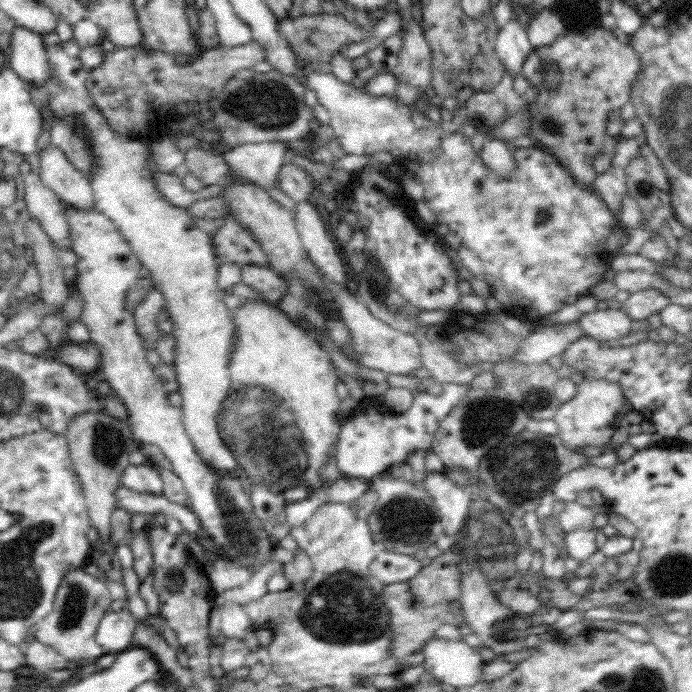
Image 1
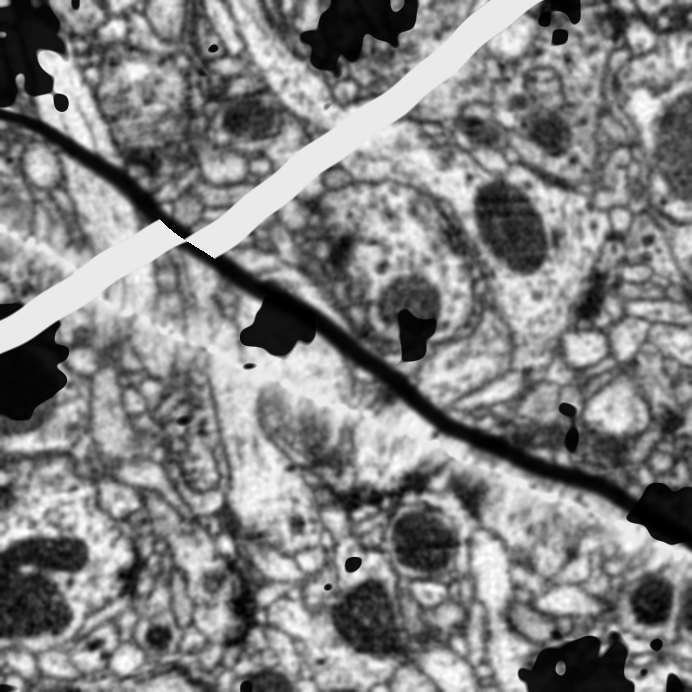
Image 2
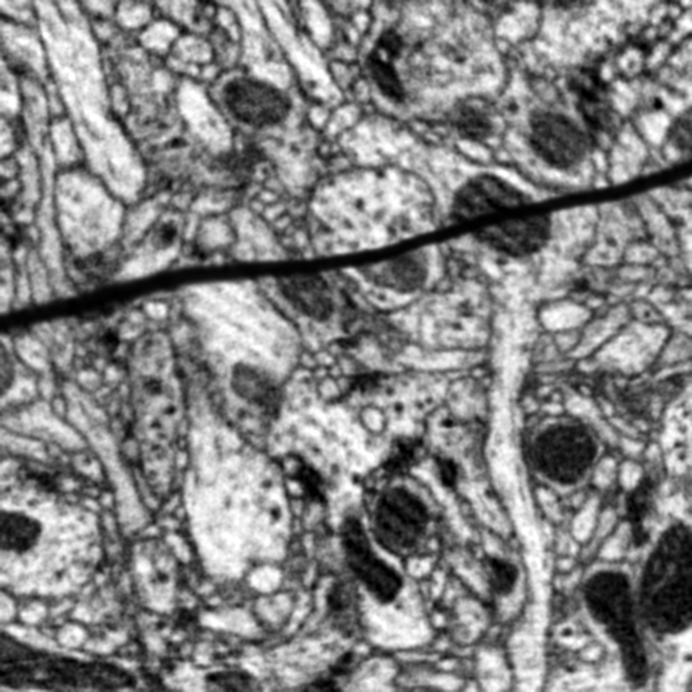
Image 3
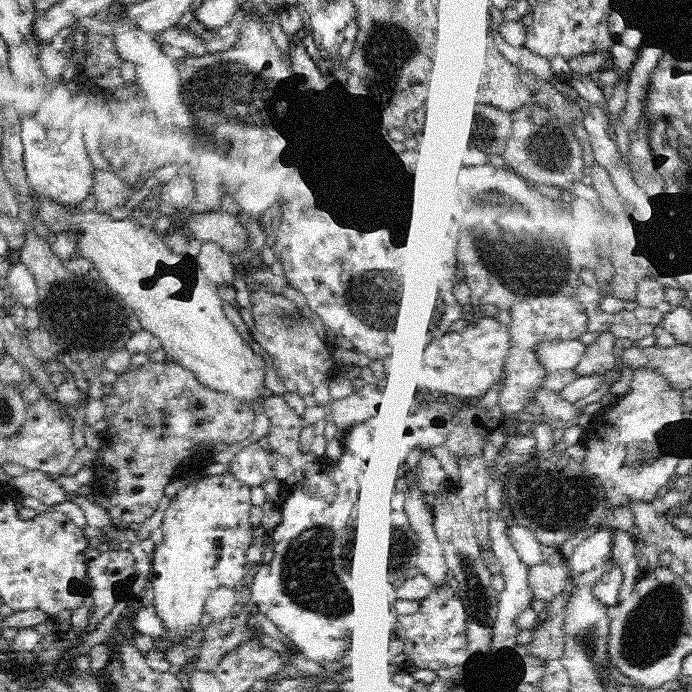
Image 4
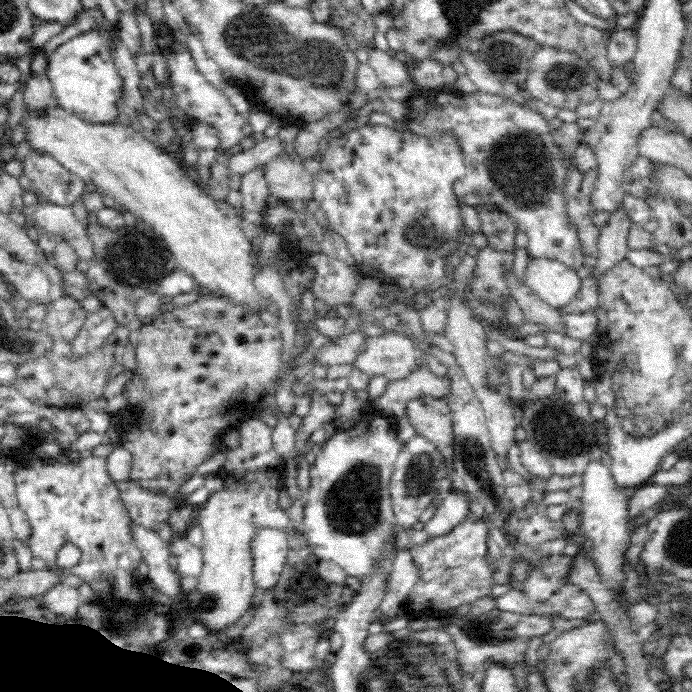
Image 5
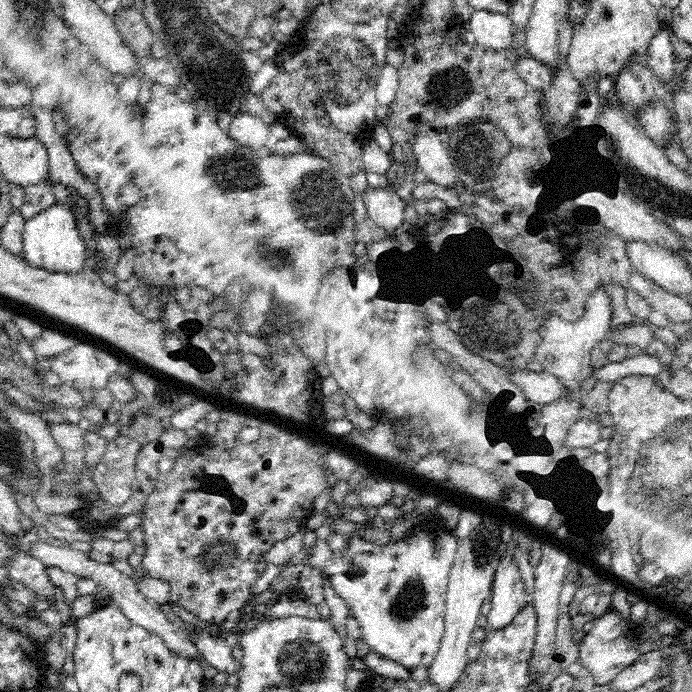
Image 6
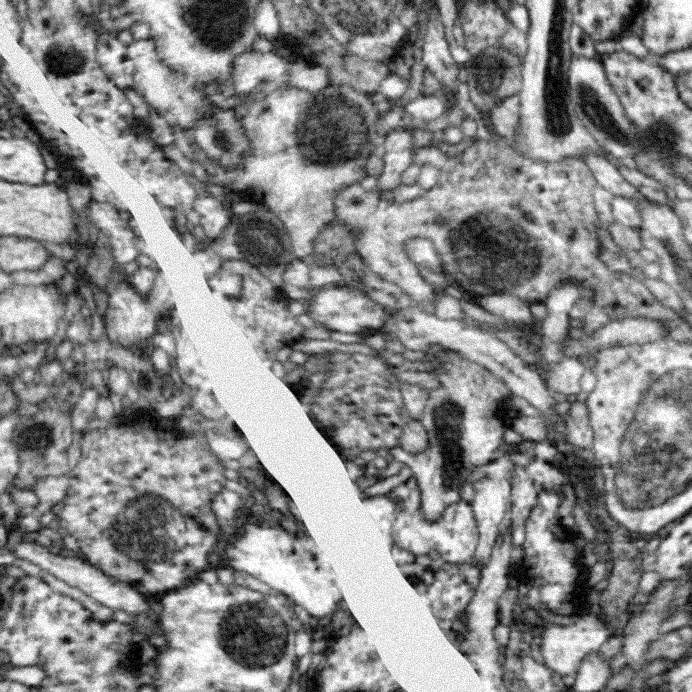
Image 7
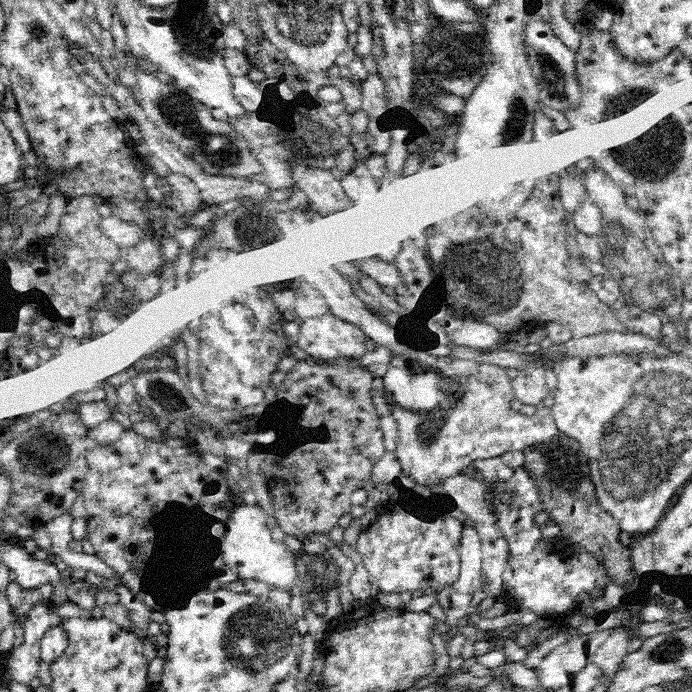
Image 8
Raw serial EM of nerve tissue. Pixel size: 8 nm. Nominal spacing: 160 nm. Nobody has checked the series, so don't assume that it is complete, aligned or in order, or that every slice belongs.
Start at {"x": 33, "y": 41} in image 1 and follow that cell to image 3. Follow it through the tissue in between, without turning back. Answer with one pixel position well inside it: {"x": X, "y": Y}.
{"x": 25, "y": 43}

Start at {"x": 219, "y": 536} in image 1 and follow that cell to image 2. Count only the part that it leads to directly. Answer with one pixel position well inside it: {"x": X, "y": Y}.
{"x": 107, "y": 209}

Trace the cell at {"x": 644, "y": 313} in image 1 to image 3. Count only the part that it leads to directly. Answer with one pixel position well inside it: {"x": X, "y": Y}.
{"x": 596, "y": 333}

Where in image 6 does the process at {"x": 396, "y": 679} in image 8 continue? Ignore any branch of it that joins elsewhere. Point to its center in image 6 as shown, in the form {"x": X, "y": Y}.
{"x": 499, "y": 680}

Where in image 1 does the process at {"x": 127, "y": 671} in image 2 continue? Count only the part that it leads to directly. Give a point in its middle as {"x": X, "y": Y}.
{"x": 114, "y": 633}

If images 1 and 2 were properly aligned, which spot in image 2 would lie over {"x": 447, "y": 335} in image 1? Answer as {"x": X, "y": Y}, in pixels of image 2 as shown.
{"x": 459, "y": 358}

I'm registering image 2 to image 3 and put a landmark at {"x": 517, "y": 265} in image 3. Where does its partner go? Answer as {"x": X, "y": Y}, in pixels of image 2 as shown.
{"x": 527, "y": 299}

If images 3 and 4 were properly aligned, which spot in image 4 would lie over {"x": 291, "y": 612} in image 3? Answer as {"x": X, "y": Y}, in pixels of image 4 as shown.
{"x": 239, "y": 619}

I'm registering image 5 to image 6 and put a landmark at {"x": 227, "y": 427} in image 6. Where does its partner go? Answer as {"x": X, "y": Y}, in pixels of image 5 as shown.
{"x": 196, "y": 309}

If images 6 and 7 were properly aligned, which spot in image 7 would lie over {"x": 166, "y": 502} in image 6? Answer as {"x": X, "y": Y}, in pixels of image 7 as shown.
{"x": 101, "y": 463}

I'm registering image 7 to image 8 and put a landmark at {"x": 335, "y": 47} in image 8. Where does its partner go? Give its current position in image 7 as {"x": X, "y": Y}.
{"x": 397, "y": 41}

